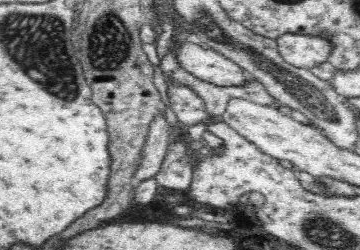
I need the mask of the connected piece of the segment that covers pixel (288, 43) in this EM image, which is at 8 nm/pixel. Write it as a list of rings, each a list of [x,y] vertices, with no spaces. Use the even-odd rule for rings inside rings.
[[[284,34],[275,40],[280,55],[290,65],[305,70],[326,62],[330,55],[330,42],[320,36]]]

